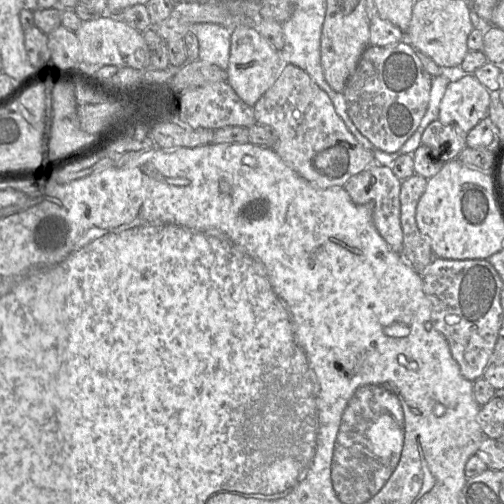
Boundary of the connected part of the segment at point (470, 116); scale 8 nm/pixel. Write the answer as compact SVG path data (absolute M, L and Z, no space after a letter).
M466 74L461 79L448 84L440 102L438 119L444 125L455 125L464 133L468 133L487 116L489 105L490 91L478 81L474 74Z

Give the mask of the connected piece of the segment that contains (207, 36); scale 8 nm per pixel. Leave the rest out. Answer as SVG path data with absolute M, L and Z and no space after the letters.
M213 23L193 24L190 29L198 38L198 60L227 70L230 56L231 29Z

